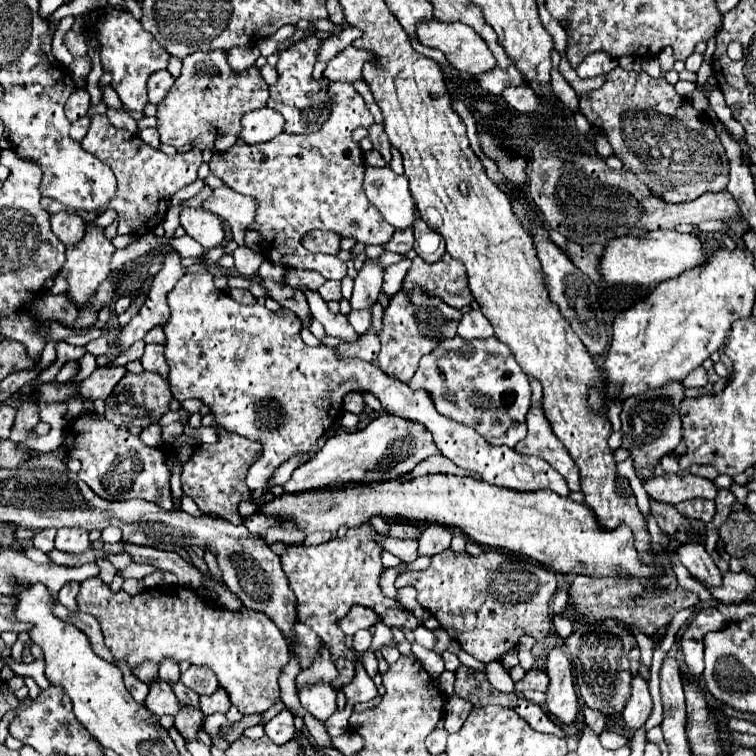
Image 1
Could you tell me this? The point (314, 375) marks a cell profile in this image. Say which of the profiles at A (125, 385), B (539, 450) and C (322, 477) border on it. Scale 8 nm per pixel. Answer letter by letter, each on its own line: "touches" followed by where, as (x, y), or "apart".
A: touches (171, 389)
B: touches (548, 463)
C: touches (418, 423)

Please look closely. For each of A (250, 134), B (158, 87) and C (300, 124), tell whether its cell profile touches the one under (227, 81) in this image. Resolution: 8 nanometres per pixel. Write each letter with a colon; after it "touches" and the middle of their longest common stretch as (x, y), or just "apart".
A: touches (245, 114)
B: touches (167, 93)
C: touches (268, 95)

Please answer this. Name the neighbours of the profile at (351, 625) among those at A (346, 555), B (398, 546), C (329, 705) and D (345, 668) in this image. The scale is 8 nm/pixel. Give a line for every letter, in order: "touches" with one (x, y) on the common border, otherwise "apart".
A: touches (349, 611)
B: apart
C: apart
D: apart

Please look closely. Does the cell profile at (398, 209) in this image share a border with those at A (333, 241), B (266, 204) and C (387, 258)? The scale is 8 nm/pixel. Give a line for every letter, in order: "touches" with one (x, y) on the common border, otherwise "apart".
A: apart
B: touches (373, 204)
C: apart

